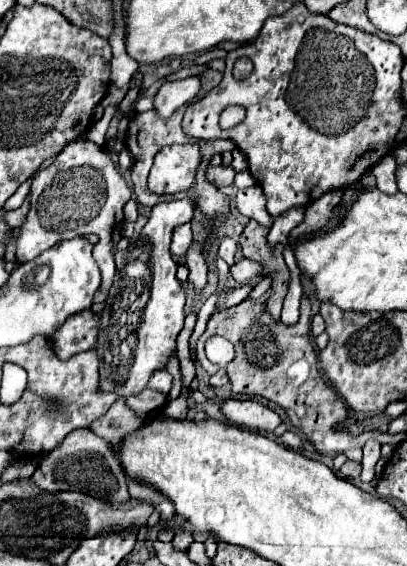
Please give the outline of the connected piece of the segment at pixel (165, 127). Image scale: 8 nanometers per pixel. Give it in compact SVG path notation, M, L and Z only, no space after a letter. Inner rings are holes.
M186 107L180 108L171 116L171 118L161 118L155 110L149 110L149 112L143 112L143 114L135 114L129 122L129 128L127 128L127 136L125 136L125 146L127 150L131 152L133 156L133 172L131 172L131 178L133 178L133 192L137 196L137 200L143 204L143 206L155 206L159 204L163 198L159 198L157 194L151 194L147 186L147 178L149 171L153 165L153 156L157 150L161 150L165 145L173 144L187 144L194 143L193 138L189 138L183 130L181 130L181 122L185 113Z

